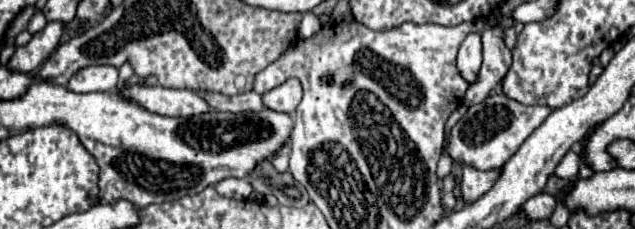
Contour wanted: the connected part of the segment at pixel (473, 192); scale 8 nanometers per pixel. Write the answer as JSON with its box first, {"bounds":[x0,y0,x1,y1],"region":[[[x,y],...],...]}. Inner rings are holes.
{"bounds":[462,166,500,202],"region":[[[464,166],[464,176],[462,176],[462,198],[466,202],[472,202],[476,198],[480,198],[484,192],[488,192],[488,188],[492,188],[492,184],[496,182],[496,176],[500,174],[500,170],[490,170],[490,172],[480,172],[472,166]]]}

